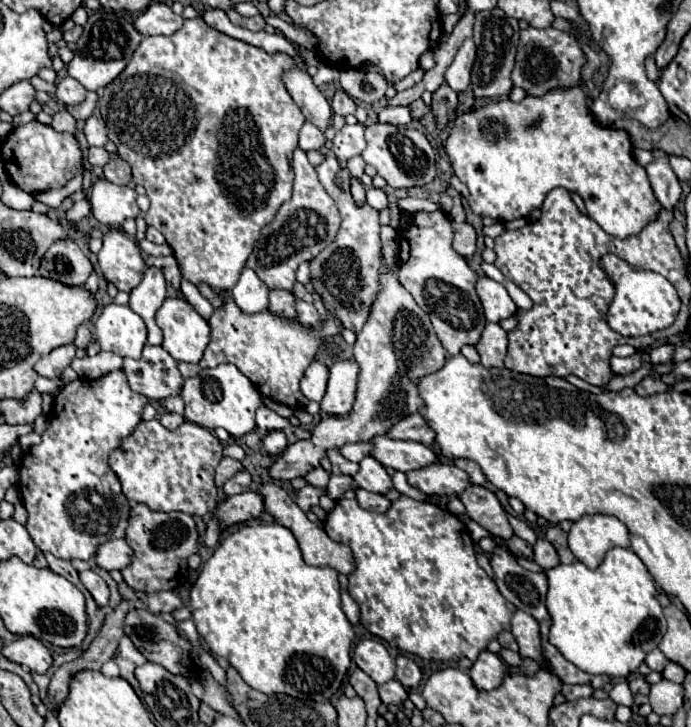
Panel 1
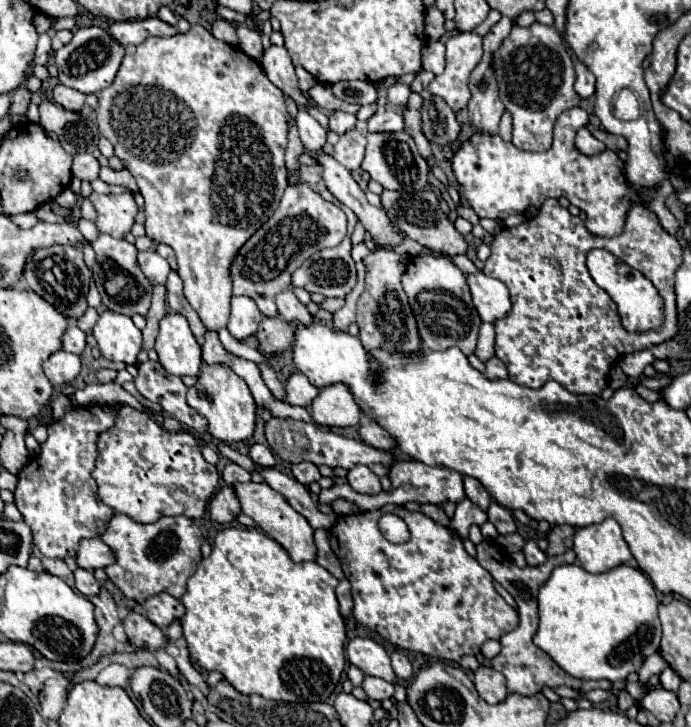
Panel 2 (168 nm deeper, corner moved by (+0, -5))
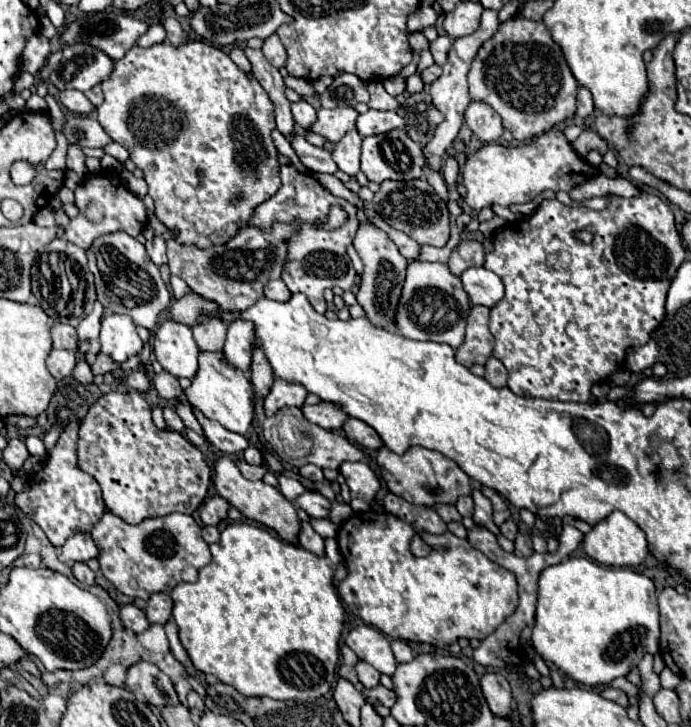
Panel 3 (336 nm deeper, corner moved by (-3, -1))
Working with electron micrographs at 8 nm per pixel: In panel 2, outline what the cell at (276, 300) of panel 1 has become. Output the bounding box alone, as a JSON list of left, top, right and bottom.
[257,316,293,356]

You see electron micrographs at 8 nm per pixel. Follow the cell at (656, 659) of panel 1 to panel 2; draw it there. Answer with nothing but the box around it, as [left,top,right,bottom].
[639,654,667,684]

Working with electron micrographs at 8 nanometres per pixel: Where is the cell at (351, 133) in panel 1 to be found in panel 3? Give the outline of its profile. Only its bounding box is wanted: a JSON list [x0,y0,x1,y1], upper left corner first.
[332,130,360,176]

